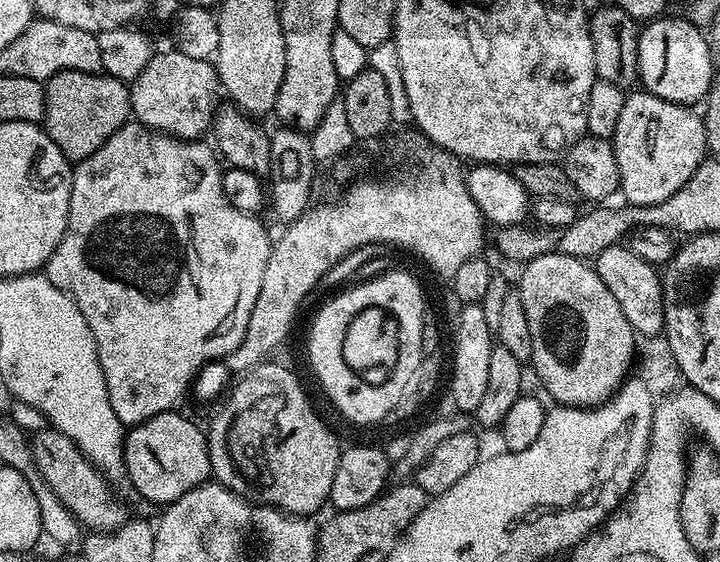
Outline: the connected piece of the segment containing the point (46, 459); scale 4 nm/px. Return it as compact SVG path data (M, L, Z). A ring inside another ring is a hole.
M47 428L35 433L30 443L33 459L46 484L87 531L113 532L127 523L128 514L112 492L108 478L93 468L70 438L56 429Z

